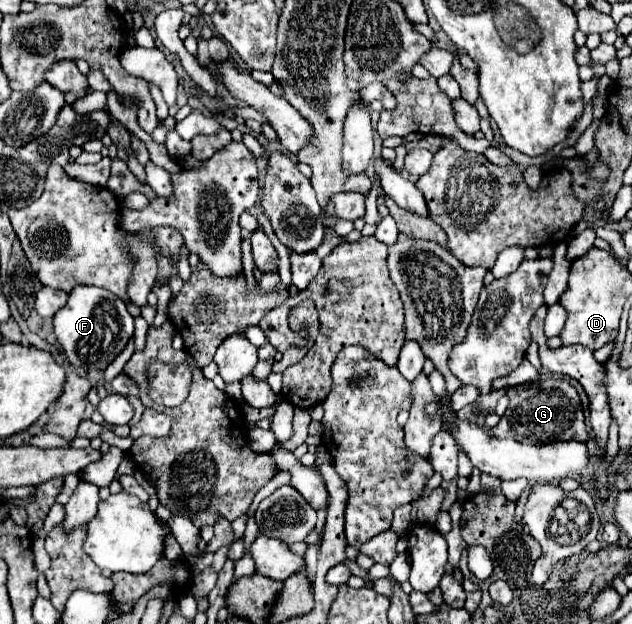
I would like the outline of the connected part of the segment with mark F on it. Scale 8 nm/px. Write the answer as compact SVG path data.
M78 286L70 292L68 304L54 316L54 332L72 366L104 370L132 338L134 318L126 310L126 304L108 290Z

